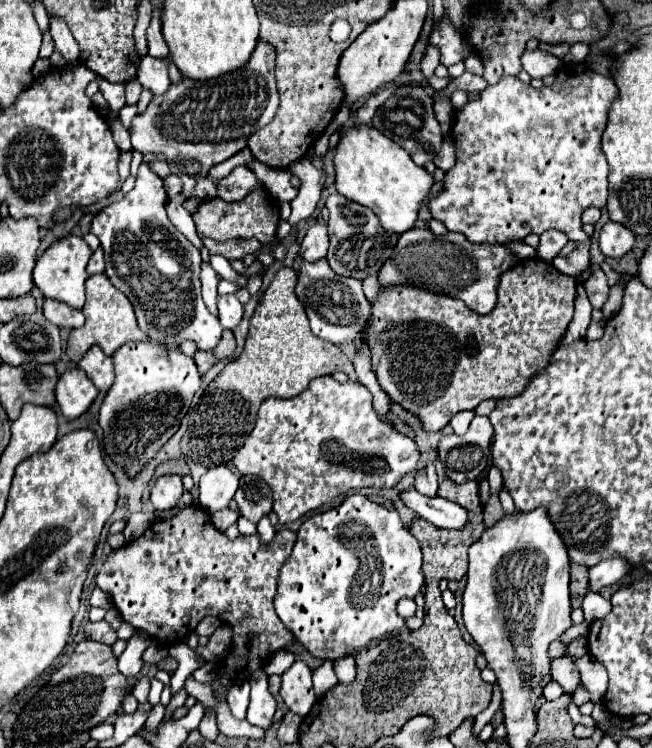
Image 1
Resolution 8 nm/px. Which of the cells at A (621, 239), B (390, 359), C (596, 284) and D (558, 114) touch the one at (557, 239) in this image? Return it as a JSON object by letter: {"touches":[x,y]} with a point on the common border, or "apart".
{"A":"apart","B":{"touches":[544,259]},"C":"apart","D":{"touches":[556,229]}}

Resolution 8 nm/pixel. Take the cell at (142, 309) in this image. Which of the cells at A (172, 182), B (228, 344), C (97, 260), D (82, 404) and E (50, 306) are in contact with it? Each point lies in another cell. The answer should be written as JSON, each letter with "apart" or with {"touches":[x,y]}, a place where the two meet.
{"A":{"touches":[164,188]},"B":{"touches":[220,339]},"C":{"touches":[104,258]},"D":"apart","E":"apart"}

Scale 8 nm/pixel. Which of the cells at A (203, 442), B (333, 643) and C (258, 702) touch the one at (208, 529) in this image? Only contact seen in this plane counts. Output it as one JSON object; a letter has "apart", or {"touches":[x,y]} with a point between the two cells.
{"A":"apart","B":{"touches":[276,589]},"C":{"touches":[254,673]}}

